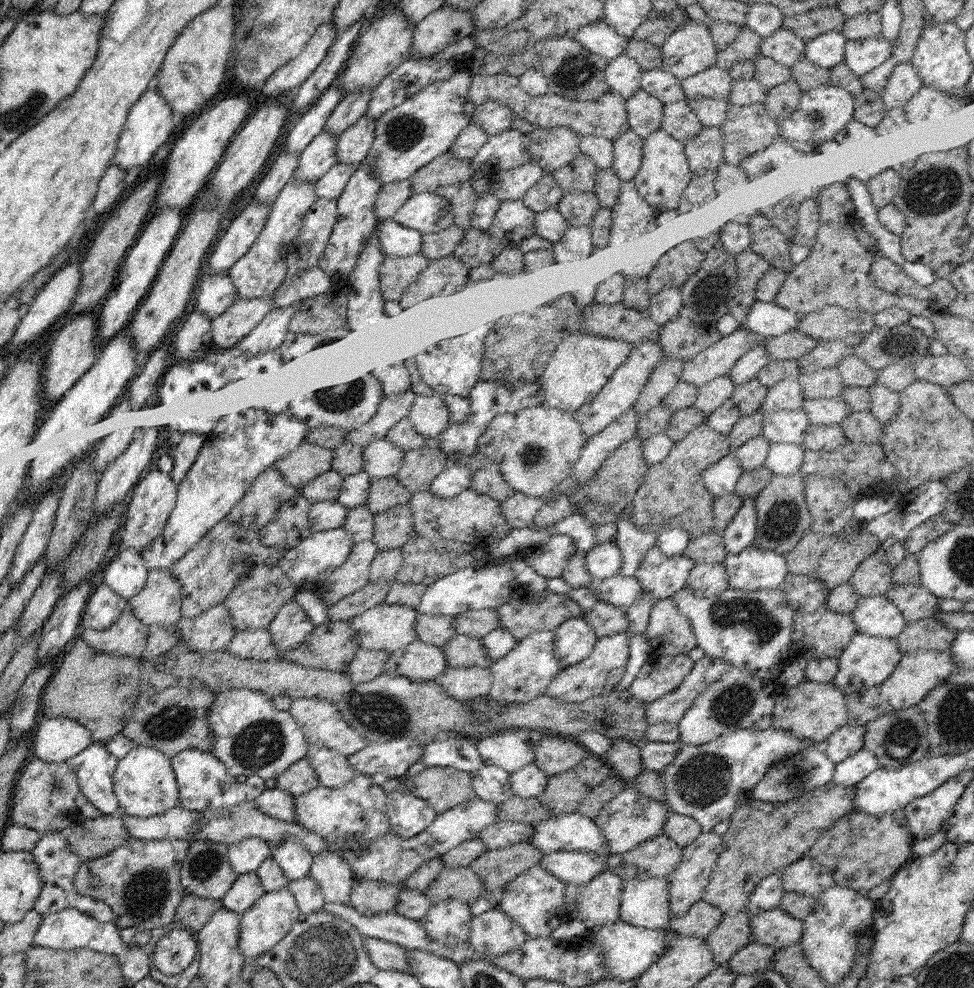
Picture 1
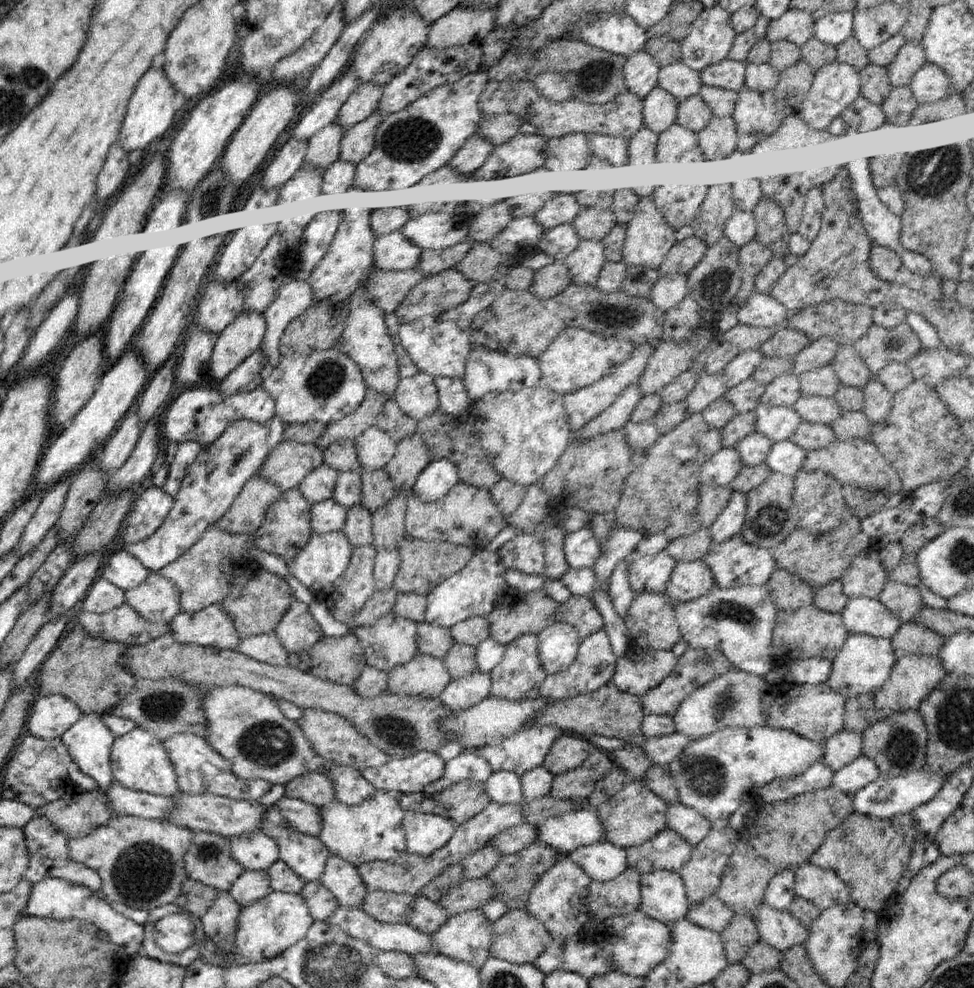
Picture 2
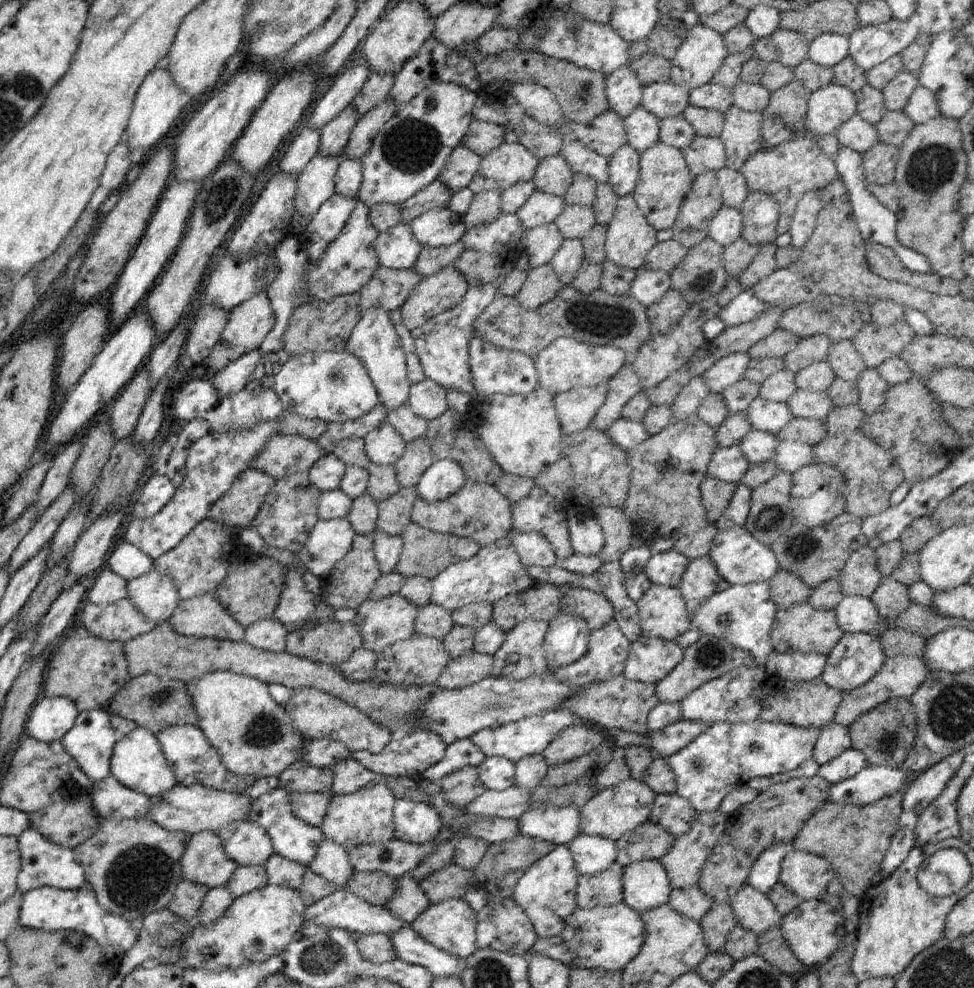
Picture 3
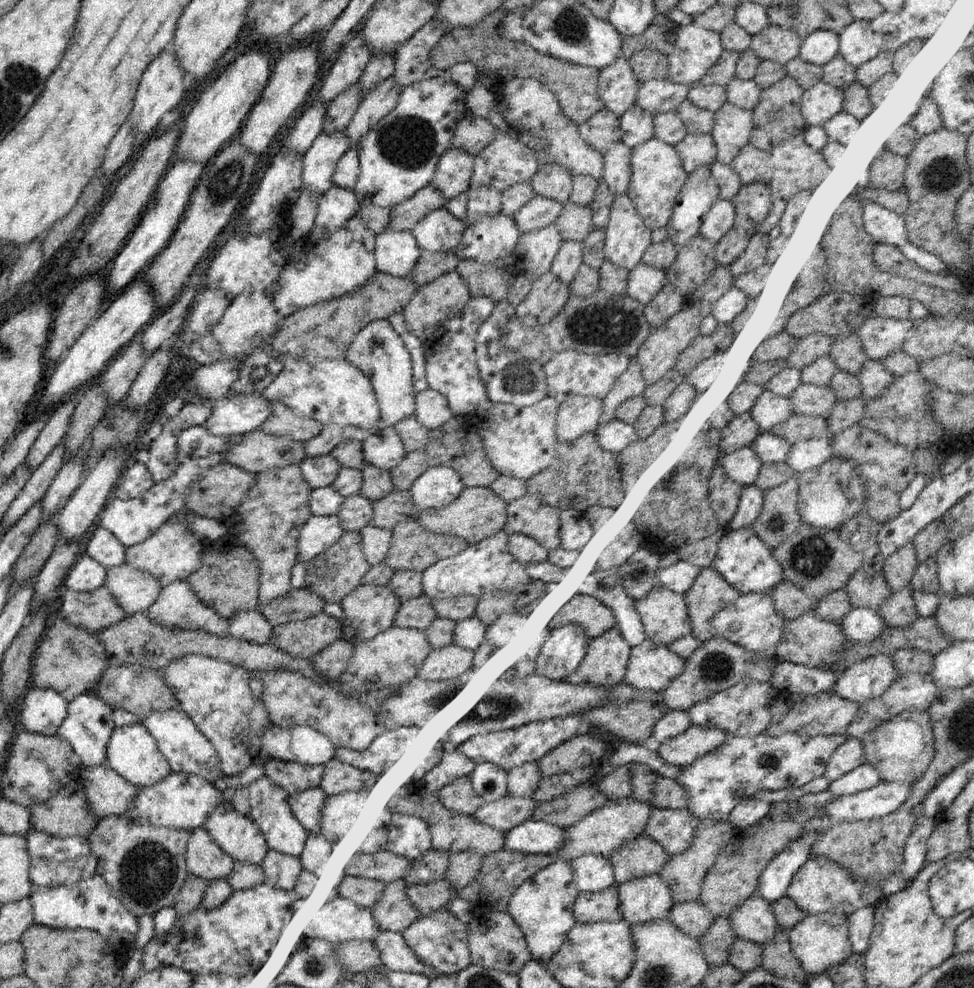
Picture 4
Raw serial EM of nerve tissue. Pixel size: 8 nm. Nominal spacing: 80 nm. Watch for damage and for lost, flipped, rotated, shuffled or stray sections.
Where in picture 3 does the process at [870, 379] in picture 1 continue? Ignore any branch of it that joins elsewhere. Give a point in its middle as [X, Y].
[843, 357]

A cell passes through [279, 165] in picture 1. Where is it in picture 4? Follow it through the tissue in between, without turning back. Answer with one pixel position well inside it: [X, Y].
[310, 125]

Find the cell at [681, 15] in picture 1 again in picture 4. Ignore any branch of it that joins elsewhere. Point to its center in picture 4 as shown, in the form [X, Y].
[662, 35]

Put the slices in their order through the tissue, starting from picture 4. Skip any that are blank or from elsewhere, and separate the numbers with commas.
4, 3, 2, 1

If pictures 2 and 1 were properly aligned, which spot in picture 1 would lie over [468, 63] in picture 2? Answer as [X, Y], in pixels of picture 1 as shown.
[457, 55]

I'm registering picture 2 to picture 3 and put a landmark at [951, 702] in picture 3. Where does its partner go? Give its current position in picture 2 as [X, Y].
[959, 707]

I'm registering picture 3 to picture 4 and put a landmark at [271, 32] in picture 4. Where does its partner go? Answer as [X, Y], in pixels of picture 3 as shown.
[275, 40]

